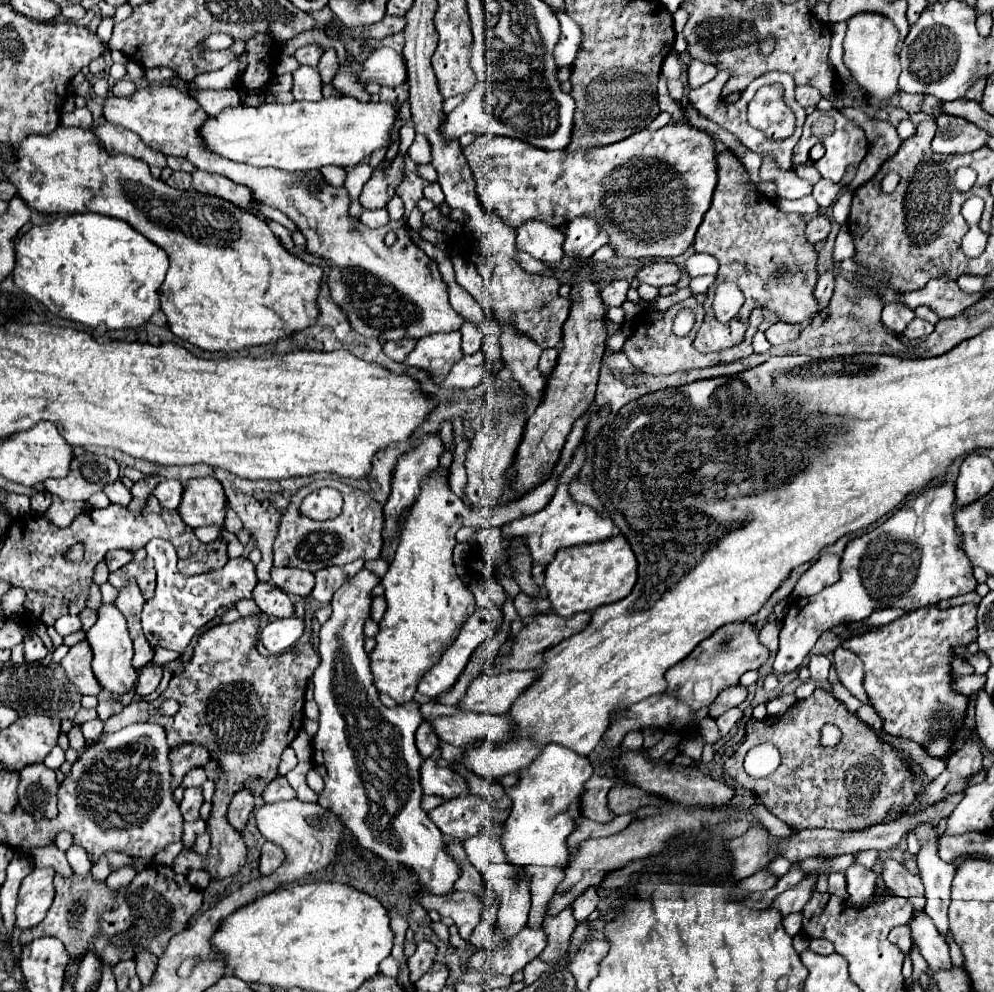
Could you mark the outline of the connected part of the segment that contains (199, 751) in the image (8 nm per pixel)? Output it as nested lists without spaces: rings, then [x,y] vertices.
[[[182,745],[170,751],[170,771],[174,775],[172,791],[182,783],[184,775],[194,767],[204,767],[210,761],[208,751],[200,745]]]

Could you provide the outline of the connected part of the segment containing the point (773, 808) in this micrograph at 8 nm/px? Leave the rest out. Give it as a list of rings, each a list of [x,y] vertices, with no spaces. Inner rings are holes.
[[[822,687],[808,699],[796,701],[778,717],[768,716],[762,721],[751,719],[744,743],[732,759],[724,763],[724,771],[726,775],[722,781],[728,783],[732,777],[738,785],[750,789],[770,813],[794,831],[816,828],[848,831],[880,823],[890,809],[912,803],[922,787],[908,759],[898,755],[892,745],[880,741],[866,723]],[[828,723],[842,731],[842,739],[834,747],[822,747],[820,743],[820,731]],[[758,743],[772,743],[782,755],[780,767],[764,779],[752,779],[742,767],[746,753]]]

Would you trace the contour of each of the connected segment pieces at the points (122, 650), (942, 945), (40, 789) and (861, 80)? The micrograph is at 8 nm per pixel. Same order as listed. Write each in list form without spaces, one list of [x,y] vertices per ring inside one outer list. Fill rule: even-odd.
[[[112,603],[100,605],[98,621],[86,633],[86,639],[88,639],[92,653],[94,653],[92,671],[100,683],[100,687],[114,693],[114,695],[122,695],[122,693],[132,691],[136,685],[136,679],[138,679],[138,671],[132,667],[132,639],[126,629],[126,619]]]
[[[914,911],[914,921],[910,923],[910,929],[912,929],[912,939],[918,943],[920,953],[932,971],[952,969],[948,945],[942,939],[942,935],[938,935],[938,931],[928,915],[924,915],[922,911]]]
[[[34,763],[20,771],[18,807],[22,807],[26,813],[32,813],[34,819],[54,819],[54,815],[58,815],[56,793],[56,773],[44,763]]]
[[[860,13],[848,21],[848,31],[844,37],[844,65],[870,97],[888,101],[898,93],[898,53],[898,29],[894,29],[894,23],[890,23],[890,19],[882,19],[882,15],[876,13]]]

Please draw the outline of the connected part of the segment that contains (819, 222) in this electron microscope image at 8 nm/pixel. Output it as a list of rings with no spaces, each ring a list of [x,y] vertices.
[[[816,215],[806,225],[806,239],[810,243],[824,241],[828,237],[828,233],[830,233],[830,219],[826,215]]]

